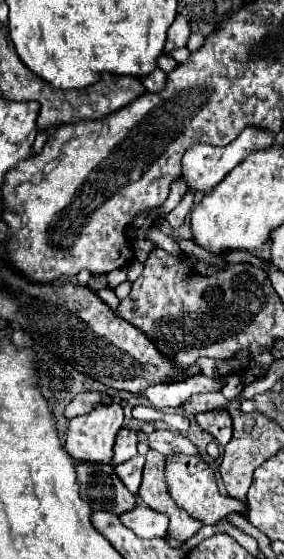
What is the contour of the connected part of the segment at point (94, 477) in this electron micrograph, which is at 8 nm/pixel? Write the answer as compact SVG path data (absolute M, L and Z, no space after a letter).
M75 461L75 469L79 493L85 501L91 503L93 509L103 509L121 515L123 511L135 507L135 495L131 495L127 487L117 479L111 465Z

